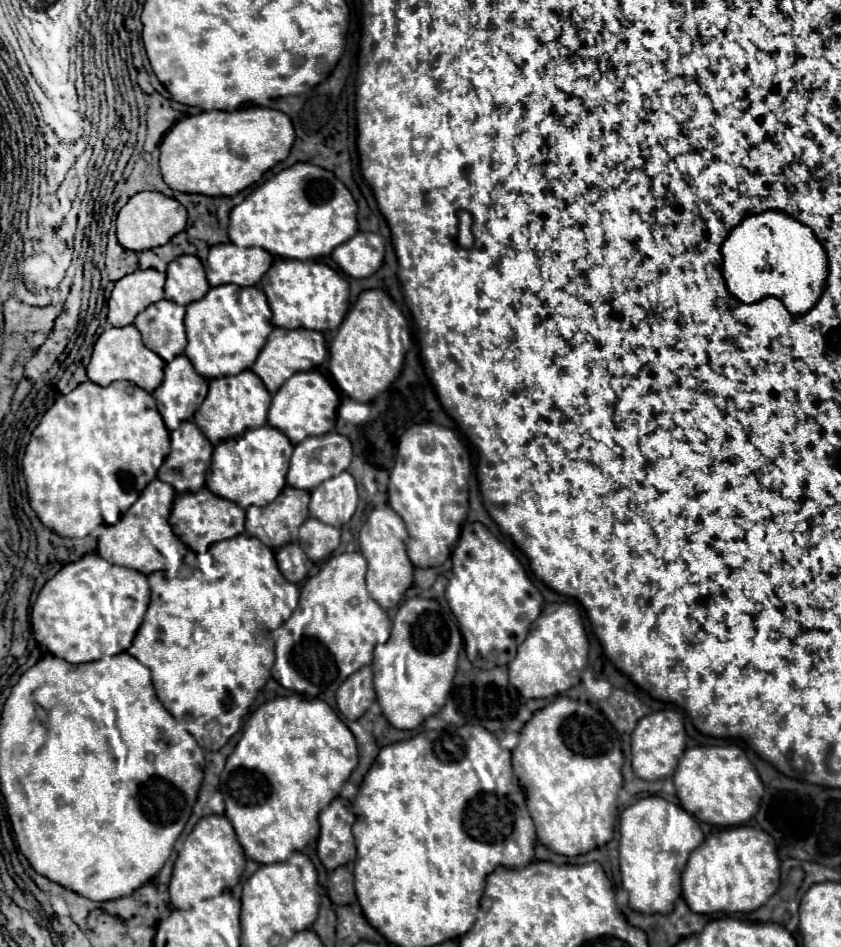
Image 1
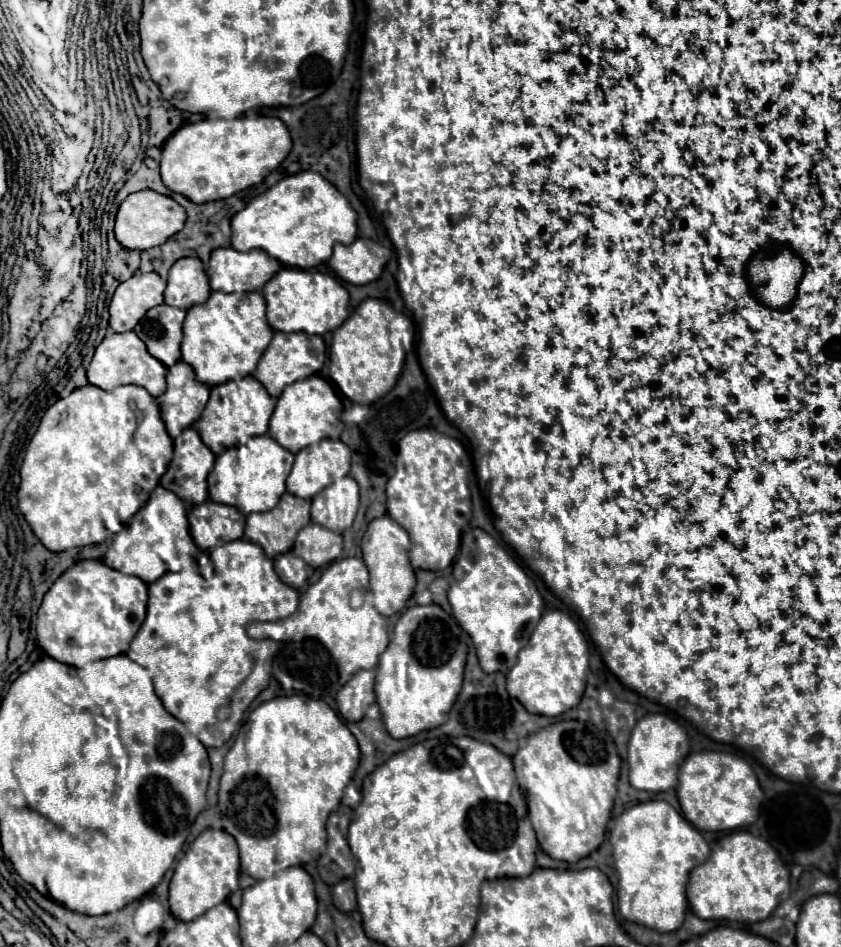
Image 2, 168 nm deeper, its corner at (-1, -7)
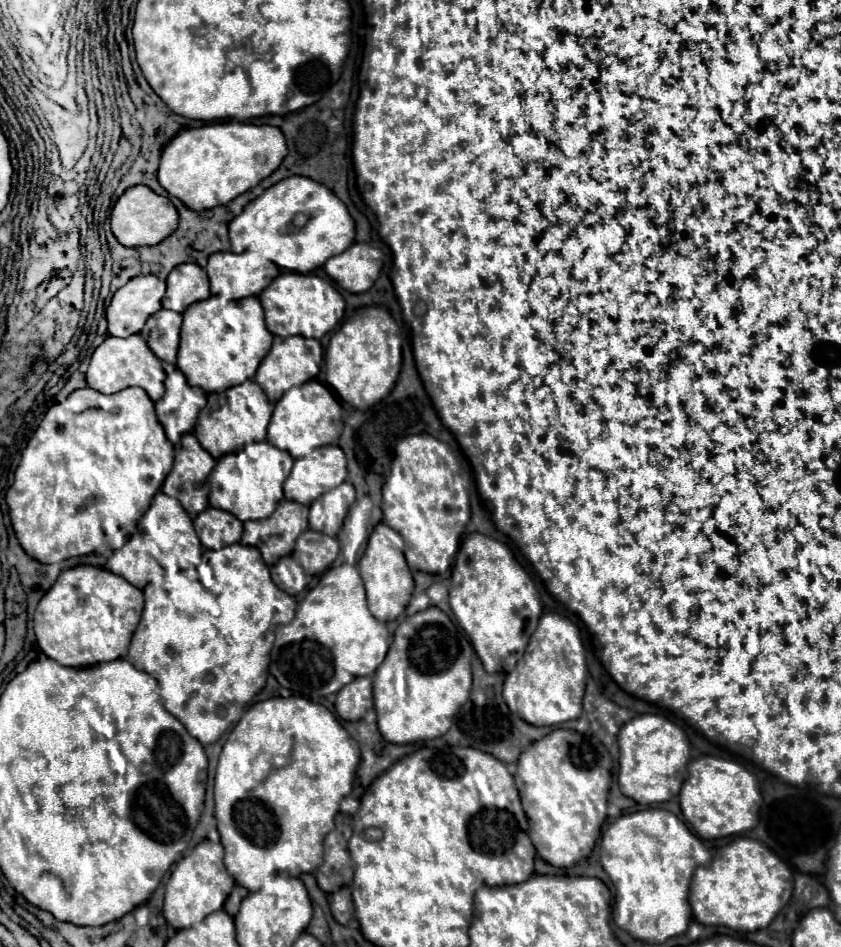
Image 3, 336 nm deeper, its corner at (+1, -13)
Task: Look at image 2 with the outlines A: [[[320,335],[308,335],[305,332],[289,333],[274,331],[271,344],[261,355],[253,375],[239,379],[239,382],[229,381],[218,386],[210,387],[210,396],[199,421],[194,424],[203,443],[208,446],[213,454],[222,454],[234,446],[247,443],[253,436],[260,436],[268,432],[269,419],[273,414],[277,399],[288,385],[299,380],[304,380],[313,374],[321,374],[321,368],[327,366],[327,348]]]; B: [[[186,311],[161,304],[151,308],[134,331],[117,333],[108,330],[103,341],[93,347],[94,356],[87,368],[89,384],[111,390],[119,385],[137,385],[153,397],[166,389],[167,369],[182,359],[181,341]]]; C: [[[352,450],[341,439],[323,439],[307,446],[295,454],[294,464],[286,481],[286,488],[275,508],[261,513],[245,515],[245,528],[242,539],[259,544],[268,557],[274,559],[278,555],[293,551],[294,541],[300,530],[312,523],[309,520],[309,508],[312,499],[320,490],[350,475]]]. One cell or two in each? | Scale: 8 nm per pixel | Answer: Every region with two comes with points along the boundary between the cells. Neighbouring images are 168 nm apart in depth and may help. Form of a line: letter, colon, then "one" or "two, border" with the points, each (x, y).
A: two, border (252, 376), (264, 388), (276, 399)
B: two, border (134, 331), (145, 347), (167, 368)
C: two, border (286, 491), (299, 496), (311, 499)

